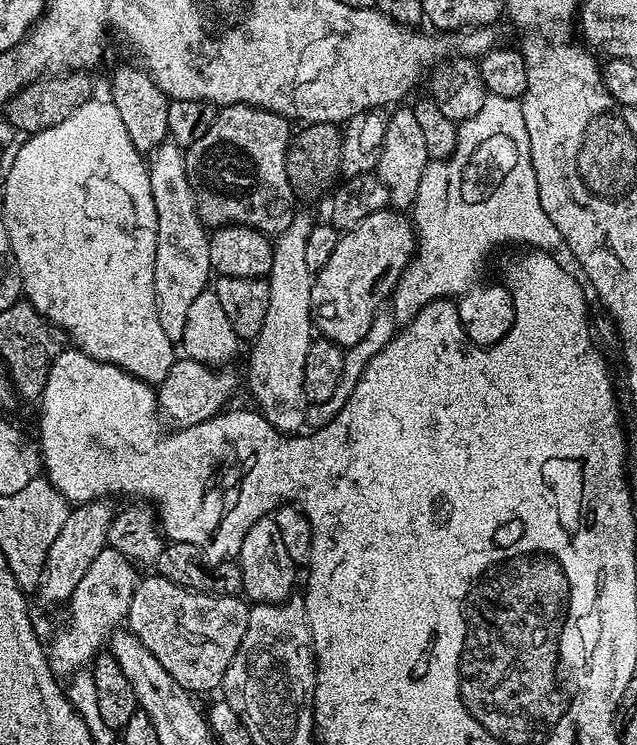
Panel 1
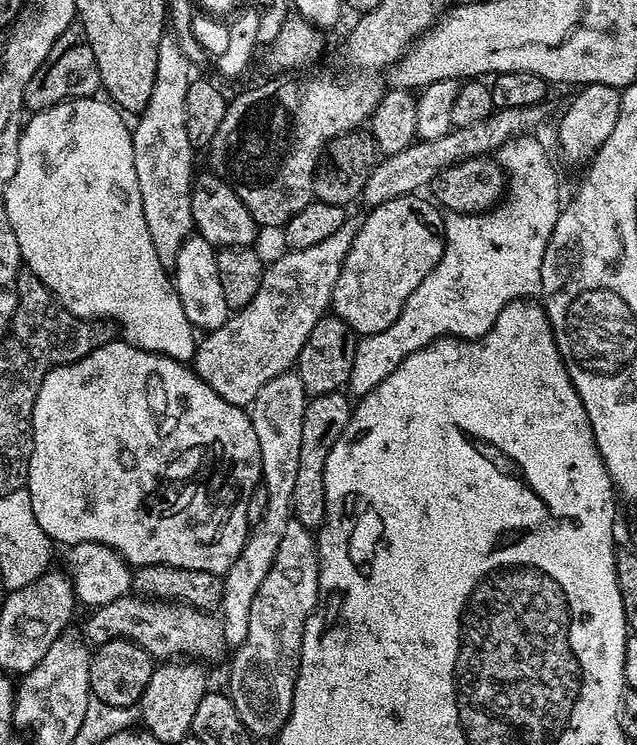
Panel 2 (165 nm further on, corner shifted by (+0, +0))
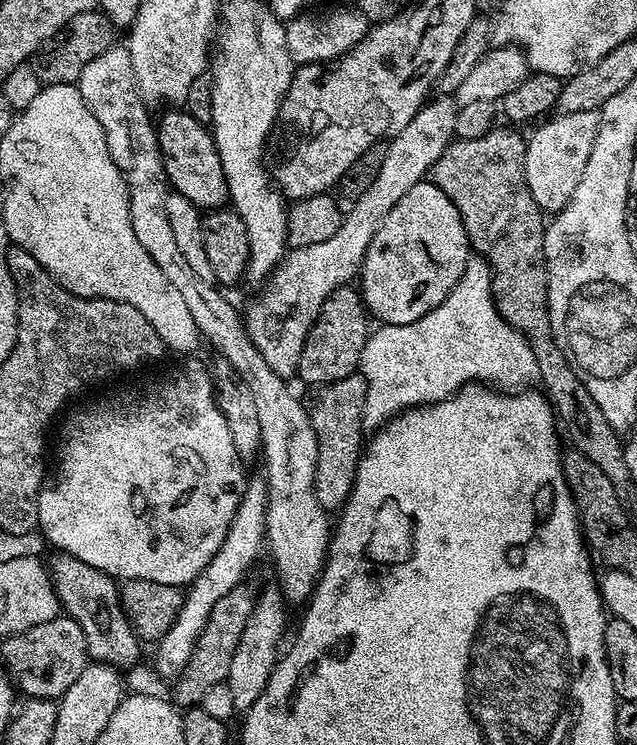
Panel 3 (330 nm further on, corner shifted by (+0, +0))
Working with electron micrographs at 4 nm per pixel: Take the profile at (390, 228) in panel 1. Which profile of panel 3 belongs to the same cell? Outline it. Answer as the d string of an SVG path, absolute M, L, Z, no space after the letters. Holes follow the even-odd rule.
M421 182L410 186L410 190L406 190L406 194L398 198L398 202L394 202L394 210L386 214L382 226L378 226L360 266L358 291L364 298L369 317L376 319L377 316L379 323L384 326L409 324L422 318L430 310L434 310L434 306L438 306L438 302L442 302L442 298L446 298L450 290L454 290L469 259L468 235L454 202L450 202L450 198L446 198L446 194L442 194L442 190L438 190L438 186L433 184Z

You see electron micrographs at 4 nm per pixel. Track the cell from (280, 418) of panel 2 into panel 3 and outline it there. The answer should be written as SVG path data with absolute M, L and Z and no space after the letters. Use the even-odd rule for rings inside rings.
M279 587L259 589L254 610L250 618L246 618L246 630L242 630L242 638L238 638L238 650L234 650L226 681L230 691L234 693L237 713L243 714L250 706L254 706L254 702L258 702L262 690L266 690L270 682L270 674L276 668L278 653L281 651L280 639L284 636L284 623L288 620L284 607L286 601Z

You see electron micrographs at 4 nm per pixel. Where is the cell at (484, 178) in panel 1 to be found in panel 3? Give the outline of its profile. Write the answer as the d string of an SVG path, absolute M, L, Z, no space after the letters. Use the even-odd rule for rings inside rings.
M473 255L466 262L462 278L422 318L409 324L389 324L380 326L369 335L362 350L359 375L366 378L366 402L362 410L363 431L375 433L384 427L393 416L407 412L409 408L418 408L426 404L437 404L439 400L451 398L466 384L490 382L497 390L524 390L539 381L538 362L534 350L528 345L526 337L514 326L507 324L500 317L492 297L492 272L481 256Z

